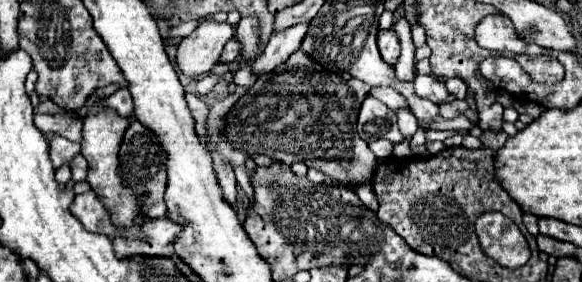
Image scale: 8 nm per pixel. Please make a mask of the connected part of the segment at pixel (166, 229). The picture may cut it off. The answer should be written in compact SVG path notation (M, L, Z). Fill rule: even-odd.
M148 219L142 225L140 239L112 239L118 257L130 255L174 255L174 237L180 235L180 223L164 219Z

